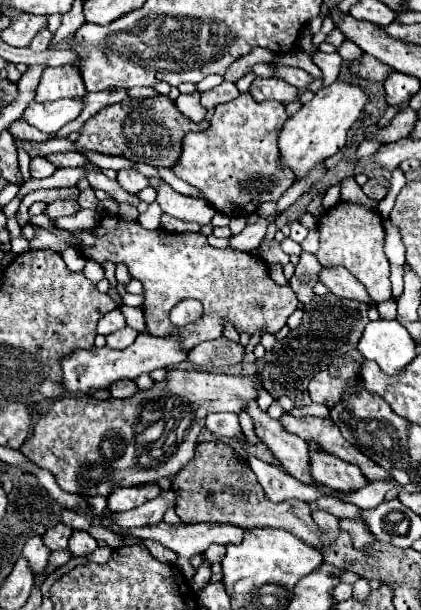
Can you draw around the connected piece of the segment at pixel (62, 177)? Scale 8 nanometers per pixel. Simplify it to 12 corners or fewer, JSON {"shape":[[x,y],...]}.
{"shape":[[60,168],[52,178],[31,178],[19,195],[37,189],[70,188],[86,178],[84,168]]}

